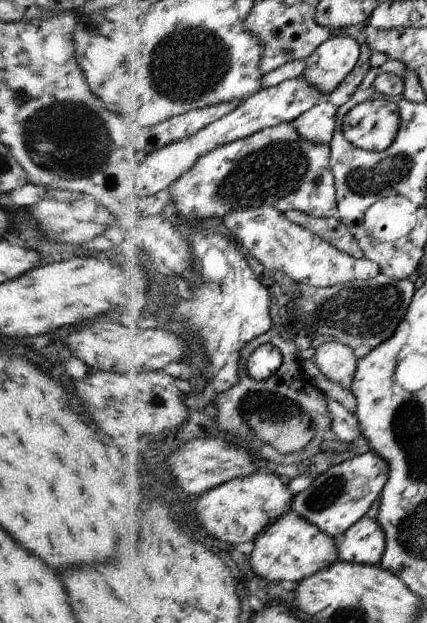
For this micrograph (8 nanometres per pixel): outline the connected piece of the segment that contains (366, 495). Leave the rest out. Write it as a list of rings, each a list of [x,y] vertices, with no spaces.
[[[368,450],[321,474],[307,490],[295,497],[293,509],[320,526],[322,531],[337,538],[341,534],[345,535],[350,528],[369,514],[389,478],[390,467],[387,466],[387,462],[375,451]]]

